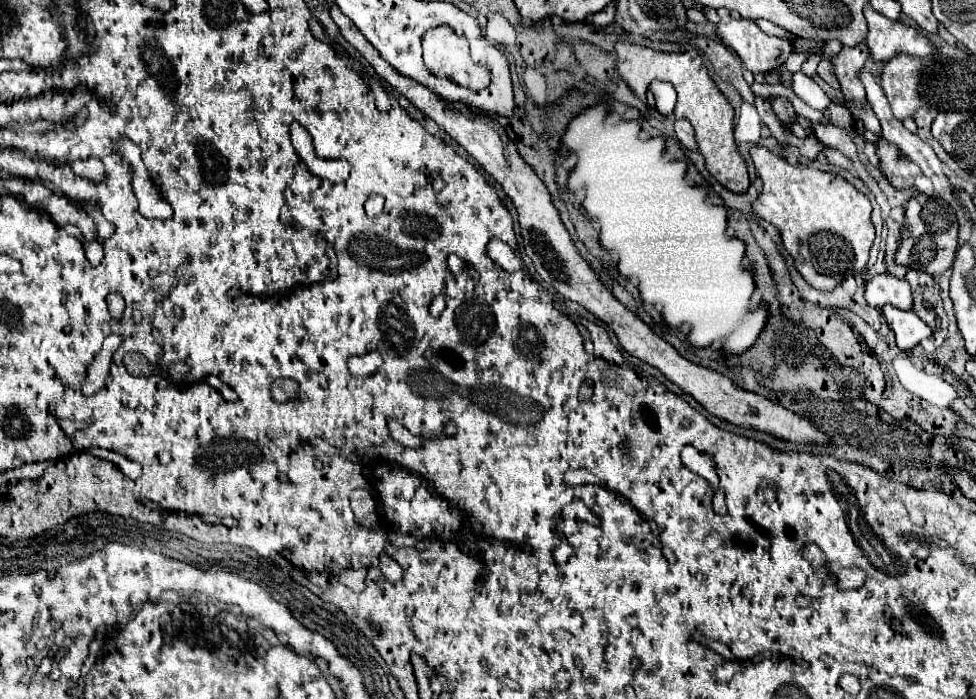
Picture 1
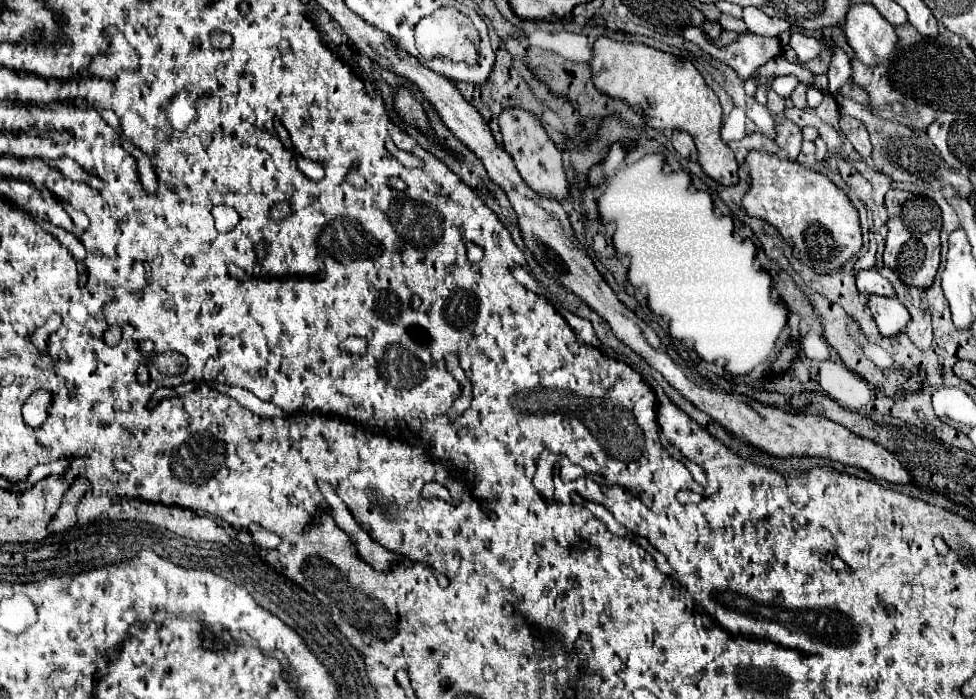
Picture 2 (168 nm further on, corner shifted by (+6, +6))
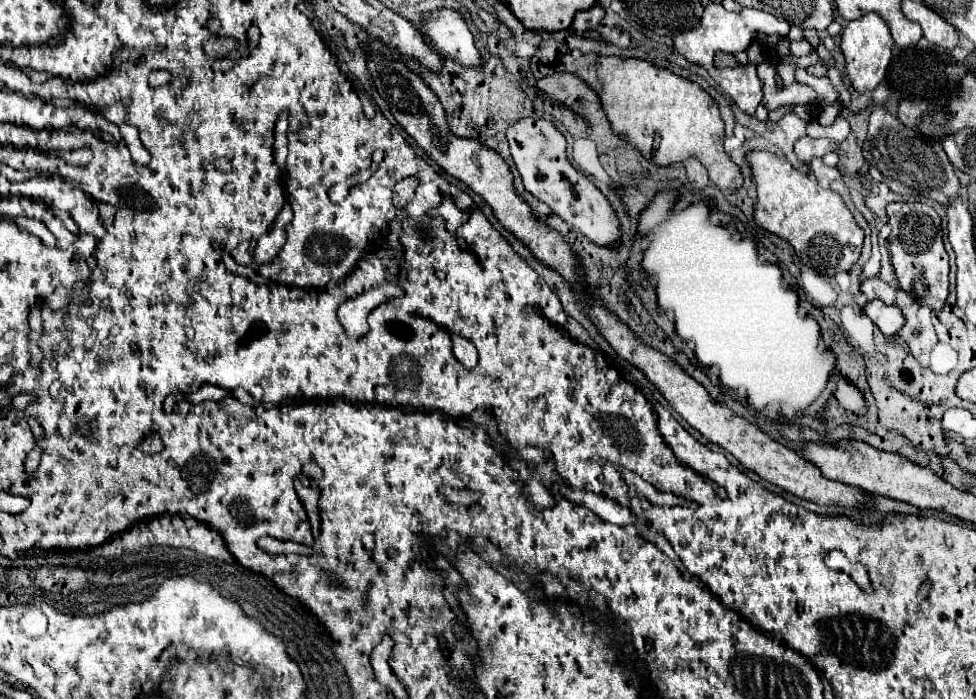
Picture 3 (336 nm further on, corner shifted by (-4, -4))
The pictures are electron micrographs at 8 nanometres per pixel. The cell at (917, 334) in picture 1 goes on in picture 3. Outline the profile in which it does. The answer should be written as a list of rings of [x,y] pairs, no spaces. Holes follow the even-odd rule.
[[[872,300],[864,308],[866,316],[880,328],[880,332],[888,338],[896,336],[902,326],[906,324],[906,318],[898,306],[888,306],[882,300]]]

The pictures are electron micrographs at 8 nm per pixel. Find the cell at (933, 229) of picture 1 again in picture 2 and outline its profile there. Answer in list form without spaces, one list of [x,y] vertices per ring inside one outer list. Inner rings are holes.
[[[888,190],[884,196],[888,210],[888,236],[884,250],[884,266],[892,268],[904,286],[930,288],[940,264],[940,228],[942,216],[934,200],[912,198],[904,190]],[[894,254],[894,256],[892,256]]]

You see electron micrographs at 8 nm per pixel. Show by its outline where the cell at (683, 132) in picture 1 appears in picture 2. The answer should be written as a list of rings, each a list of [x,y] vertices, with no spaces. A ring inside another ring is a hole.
[[[672,132],[670,142],[672,142],[674,150],[676,150],[682,158],[686,158],[686,160],[690,160],[690,162],[696,162],[696,160],[698,160],[698,154],[696,154],[696,146],[694,146],[692,136],[688,136],[688,134],[684,134],[684,132]]]

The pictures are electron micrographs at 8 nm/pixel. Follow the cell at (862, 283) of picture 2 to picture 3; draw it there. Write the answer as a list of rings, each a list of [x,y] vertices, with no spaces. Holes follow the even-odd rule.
[[[878,276],[870,278],[870,280],[864,280],[860,290],[862,290],[862,294],[866,294],[868,300],[878,298],[878,300],[882,300],[886,304],[894,304],[894,300],[896,300],[896,290],[890,284],[886,284],[884,280],[880,280]]]

